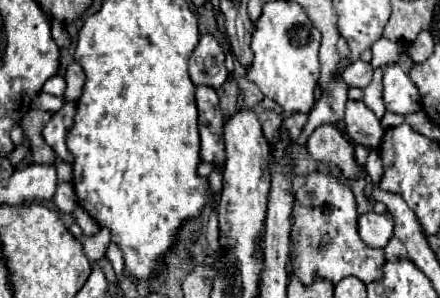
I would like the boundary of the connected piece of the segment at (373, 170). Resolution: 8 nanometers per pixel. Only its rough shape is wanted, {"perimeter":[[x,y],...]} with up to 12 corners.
{"perimeter":[[371,154],[367,160],[367,174],[373,182],[379,182],[383,168],[377,166],[381,160],[377,154]]}

